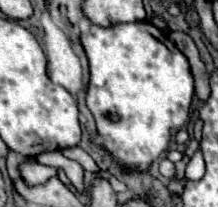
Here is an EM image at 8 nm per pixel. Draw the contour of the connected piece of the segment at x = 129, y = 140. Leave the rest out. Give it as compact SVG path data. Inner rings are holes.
M150 22L116 24L112 28L92 26L88 34L80 34L80 42L90 62L90 82L86 106L90 108L104 152L120 166L122 174L150 172L152 162L168 150L172 130L180 130L188 122L190 102L194 98L194 78L186 56L168 40L168 34ZM106 112L118 114L118 122L104 118Z

